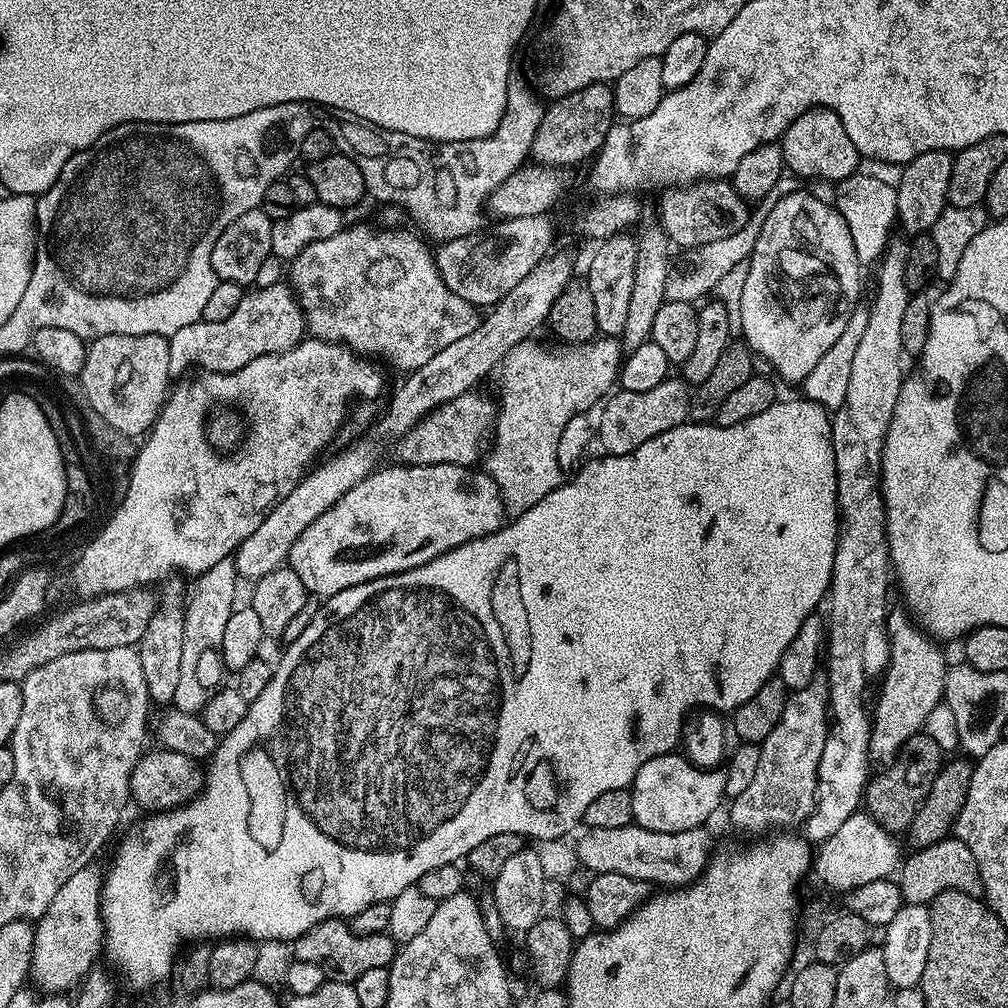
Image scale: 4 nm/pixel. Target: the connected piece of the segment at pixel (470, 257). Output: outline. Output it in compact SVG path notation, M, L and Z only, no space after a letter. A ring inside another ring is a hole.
M531 215L496 222L491 232L472 233L443 241L434 252L436 269L458 297L475 308L491 308L518 286L534 266L547 259L554 240L554 224L549 215Z

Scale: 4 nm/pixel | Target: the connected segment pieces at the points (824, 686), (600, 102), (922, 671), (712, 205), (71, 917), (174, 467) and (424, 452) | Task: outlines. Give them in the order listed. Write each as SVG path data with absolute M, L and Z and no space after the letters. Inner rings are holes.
M818 674L802 690L792 692L786 702L786 710L782 710L782 718L774 730L762 741L760 757L758 758L758 770L751 780L750 786L742 790L731 801L732 809L728 816L732 824L740 832L752 836L748 838L764 838L777 830L788 830L791 824L803 821L816 807L816 775L818 764L822 762L822 750L828 741L830 717L828 714L828 677Z
M608 84L582 86L582 90L574 90L574 94L553 100L544 108L534 134L531 159L546 168L565 170L571 169L571 164L591 161L603 146L616 119L614 94Z
M893 607L886 617L888 669L884 672L884 681L881 682L880 693L876 696L876 709L873 707L870 712L872 737L870 738L868 755L873 761L891 762L895 760L907 740L923 729L930 710L934 710L934 706L938 706L943 701L944 679L950 671L949 665L944 665L944 656L940 653L941 645L931 639L903 607L900 608Z
M724 178L698 180L695 184L670 188L660 198L661 200L658 200L658 223L666 230L669 241L675 247L677 244L680 248L688 248L687 250L695 250L701 248L703 244L718 242L718 238L726 238L730 234L742 230L750 215L749 205L733 190L731 183Z
M93 862L87 864L82 870L78 870L78 874L72 875L72 877L58 890L58 894L54 894L54 902L50 902L50 906L46 910L46 914L42 914L39 920L35 921L34 927L36 930L34 938L34 954L32 955L32 971L30 973L31 979L36 979L35 987L44 994L64 994L69 990L67 988L75 989L77 985L83 981L87 976L91 968L97 967L99 956L102 956L102 949L104 948L104 915L100 909L100 899L104 893L104 877L106 875L103 867L99 868L99 863Z
M305 338L285 352L254 358L254 362L242 366L237 372L201 371L189 384L178 388L173 387L165 399L158 418L153 422L143 441L145 444L139 445L136 459L132 461L132 475L129 478L129 488L126 490L124 501L118 505L107 523L84 544L82 551L75 557L77 560L72 568L72 584L76 587L77 597L91 598L104 596L107 592L125 592L141 586L156 586L173 574L195 578L206 570L210 570L210 566L216 565L217 562L229 559L235 548L242 542L246 542L246 538L250 538L250 534L254 534L258 526L262 526L266 514L270 514L270 510L278 506L278 502L282 502L282 498L286 498L286 494L290 494L294 486L298 486L302 477L308 475L310 469L317 463L316 455L335 438L336 431L343 426L352 400L358 399L359 396L364 400L372 400L383 390L384 372L379 366L381 367L375 359L352 352L342 344Z
M480 390L450 398L438 406L428 416L423 416L409 432L395 445L399 463L414 466L434 466L435 464L453 464L463 468L472 468L481 459L482 453L489 447L494 432L497 405Z

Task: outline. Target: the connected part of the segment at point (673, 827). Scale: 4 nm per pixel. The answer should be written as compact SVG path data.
M680 754L650 758L632 779L630 791L634 798L634 823L655 832L681 832L707 825L716 807L726 800L723 770L709 770L693 764Z

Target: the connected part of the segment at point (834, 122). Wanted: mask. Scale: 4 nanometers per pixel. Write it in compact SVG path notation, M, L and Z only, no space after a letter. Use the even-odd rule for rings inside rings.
M812 108L803 112L780 137L779 146L784 151L785 169L793 177L805 176L808 180L832 180L839 182L858 172L862 163L860 151L850 142L842 118L828 108ZM793 172L793 173L792 173Z

